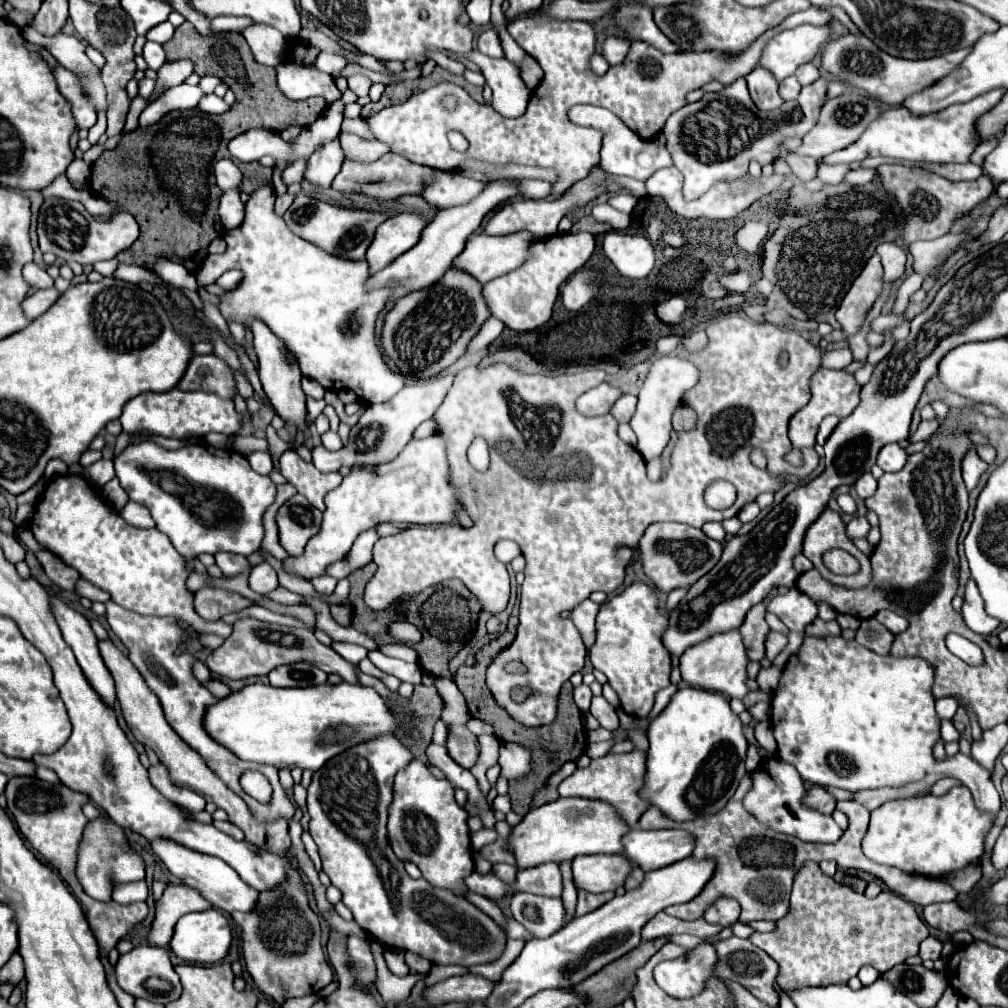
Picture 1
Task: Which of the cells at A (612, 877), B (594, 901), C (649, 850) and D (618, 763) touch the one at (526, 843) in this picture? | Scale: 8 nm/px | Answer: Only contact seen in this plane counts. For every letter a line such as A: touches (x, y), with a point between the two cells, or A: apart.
A: touches (596, 853)
B: apart
C: touches (622, 840)
D: touches (603, 800)

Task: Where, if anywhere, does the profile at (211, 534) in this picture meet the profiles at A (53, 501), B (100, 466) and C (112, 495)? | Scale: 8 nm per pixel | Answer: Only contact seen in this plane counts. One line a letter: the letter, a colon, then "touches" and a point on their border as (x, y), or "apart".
A: touches (174, 548)
B: touches (114, 467)
C: touches (121, 487)

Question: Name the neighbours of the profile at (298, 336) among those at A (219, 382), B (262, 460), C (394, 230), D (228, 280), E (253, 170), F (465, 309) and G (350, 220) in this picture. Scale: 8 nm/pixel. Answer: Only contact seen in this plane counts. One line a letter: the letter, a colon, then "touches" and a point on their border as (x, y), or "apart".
A: apart
B: apart
C: touches (368, 265)
D: touches (241, 279)
E: touches (260, 186)
F: touches (383, 353)
G: touches (316, 244)

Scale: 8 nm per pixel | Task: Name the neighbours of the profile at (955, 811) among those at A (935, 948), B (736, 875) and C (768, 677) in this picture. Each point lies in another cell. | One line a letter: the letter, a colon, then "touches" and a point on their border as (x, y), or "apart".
A: apart
B: touches (886, 864)
C: apart

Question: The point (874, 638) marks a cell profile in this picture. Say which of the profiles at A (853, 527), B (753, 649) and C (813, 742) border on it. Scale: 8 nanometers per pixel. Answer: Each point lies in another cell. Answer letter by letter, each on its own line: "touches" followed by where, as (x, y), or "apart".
A: apart
B: apart
C: touches (869, 649)

